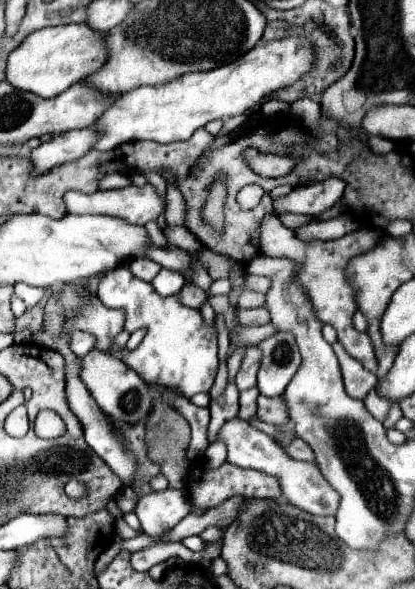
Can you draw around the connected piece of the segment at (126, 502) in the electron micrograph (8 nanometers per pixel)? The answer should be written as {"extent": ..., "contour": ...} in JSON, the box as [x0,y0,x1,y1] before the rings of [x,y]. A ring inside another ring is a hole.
{"extent":[115,488,137,514],"contour":[[[123,488],[123,490],[117,494],[115,502],[117,502],[117,506],[123,510],[123,514],[127,514],[127,512],[133,512],[133,508],[135,508],[135,504],[137,504],[137,496],[133,494],[131,488]]]}

